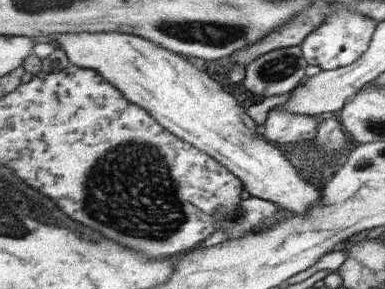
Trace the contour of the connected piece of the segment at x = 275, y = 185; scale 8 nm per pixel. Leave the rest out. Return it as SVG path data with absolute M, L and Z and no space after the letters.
M71 32L50 37L59 43L69 64L97 70L120 89L129 102L148 111L171 134L206 151L242 179L250 196L275 202L283 212L293 214L307 214L321 202L322 192L318 186L308 182L280 148L258 134L260 127L246 114L246 106L228 94L206 71L198 70L182 53L123 32Z

